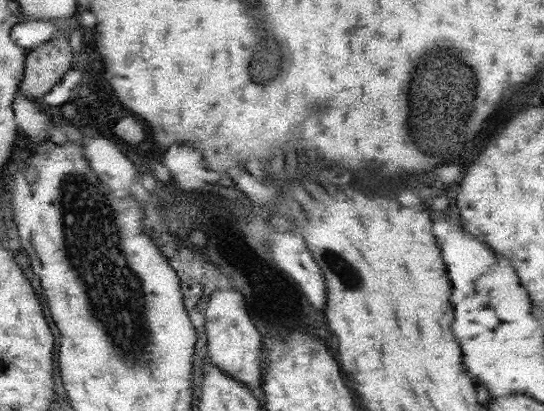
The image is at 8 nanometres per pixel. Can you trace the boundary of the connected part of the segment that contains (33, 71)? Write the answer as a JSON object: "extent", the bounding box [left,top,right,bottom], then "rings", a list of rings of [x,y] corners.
{"extent":[21,37,73,103],"rings":[[[55,37],[49,43],[39,45],[25,57],[25,73],[21,79],[21,93],[27,93],[33,101],[41,103],[41,97],[51,91],[65,73],[73,67],[71,47],[65,37]]]}

